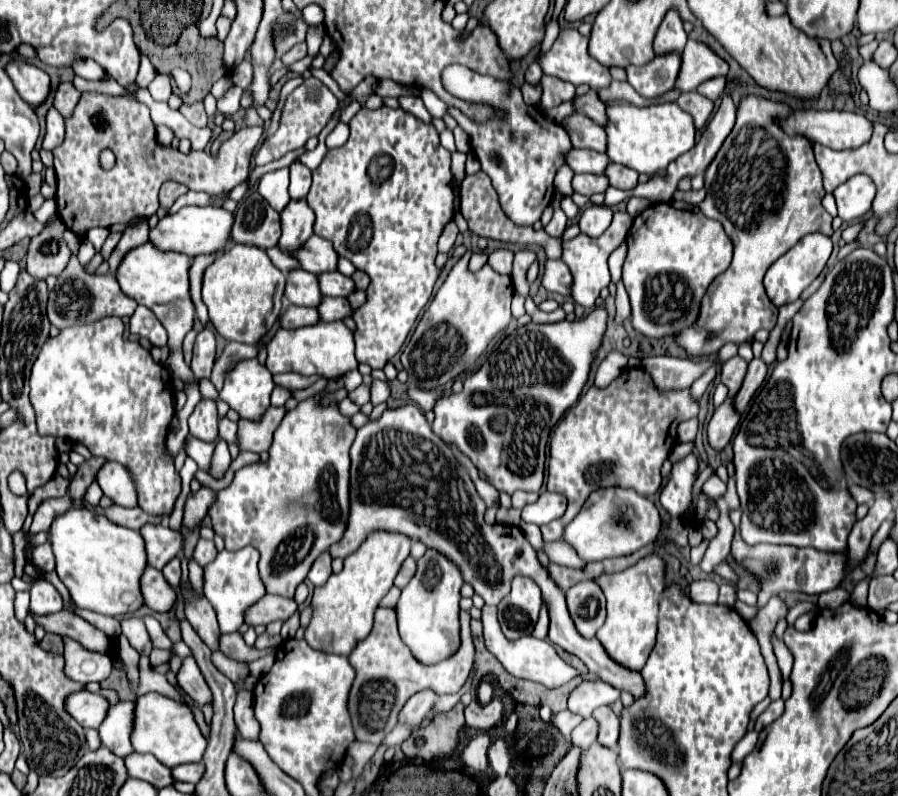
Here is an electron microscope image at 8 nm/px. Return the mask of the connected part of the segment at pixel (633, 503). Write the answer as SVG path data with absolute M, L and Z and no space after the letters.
M598 489L582 505L576 519L566 527L564 541L568 541L580 559L602 561L606 557L622 557L638 551L640 547L652 543L662 527L658 509L646 497L634 493L632 489Z

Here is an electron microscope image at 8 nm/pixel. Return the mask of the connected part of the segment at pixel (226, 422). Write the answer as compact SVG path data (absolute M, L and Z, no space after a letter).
M222 417L218 421L218 429L220 429L220 437L228 443L238 443L236 441L236 423L232 423L228 417Z

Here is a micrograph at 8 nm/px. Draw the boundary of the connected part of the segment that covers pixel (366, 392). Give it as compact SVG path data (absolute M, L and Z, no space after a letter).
M360 385L360 387L356 387L354 391L350 391L348 397L352 399L352 403L356 403L356 405L364 405L364 403L370 401L370 389L368 389L366 385Z

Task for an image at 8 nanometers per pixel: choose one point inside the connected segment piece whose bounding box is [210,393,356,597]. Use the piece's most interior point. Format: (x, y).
(292, 507)

